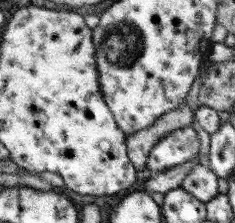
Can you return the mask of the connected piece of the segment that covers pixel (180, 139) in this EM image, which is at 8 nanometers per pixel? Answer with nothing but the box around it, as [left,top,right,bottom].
[145,126,199,174]

